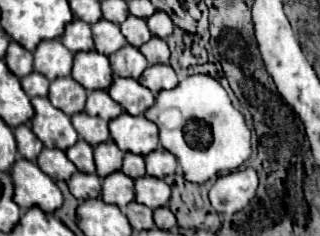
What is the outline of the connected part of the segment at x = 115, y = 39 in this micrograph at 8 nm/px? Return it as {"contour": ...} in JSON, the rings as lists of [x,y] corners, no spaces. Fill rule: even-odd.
{"contour":[[[98,20],[94,26],[92,26],[92,38],[94,38],[94,46],[96,46],[96,52],[102,52],[102,54],[112,54],[116,50],[120,50],[124,44],[126,44],[126,38],[122,36],[120,32],[120,26],[114,24],[114,22],[108,22],[108,20]]]}

